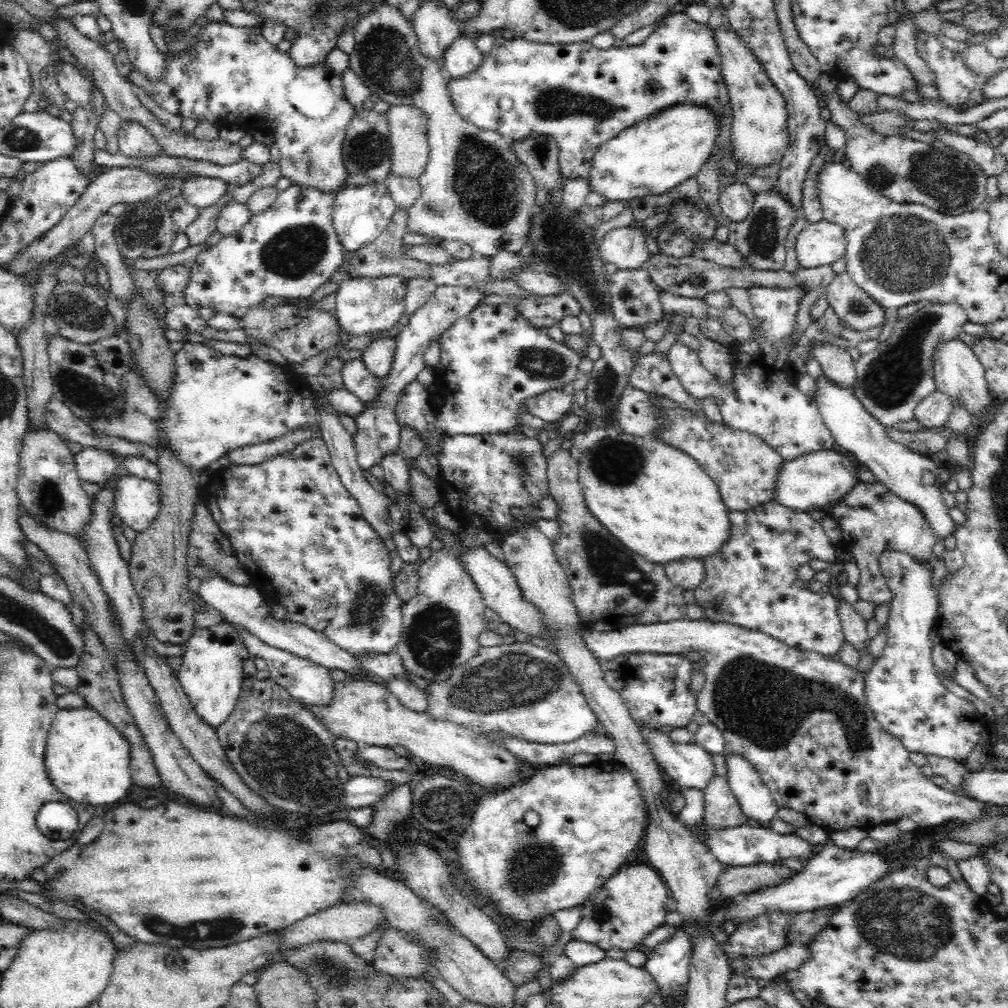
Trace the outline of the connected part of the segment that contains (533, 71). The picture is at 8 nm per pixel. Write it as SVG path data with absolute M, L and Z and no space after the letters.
M678 9L658 22L654 32L637 46L598 50L590 41L541 44L519 37L506 40L502 35L497 36L492 50L483 56L480 67L460 78L451 77L447 87L457 114L482 131L498 132L508 141L521 141L538 135L552 136L558 145L558 173L570 179L588 178L597 148L648 116L679 104L692 103L707 107L721 124L729 100L713 30L707 25L697 24Z

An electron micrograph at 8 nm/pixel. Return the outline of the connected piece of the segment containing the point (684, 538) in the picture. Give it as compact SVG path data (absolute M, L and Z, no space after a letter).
M620 433L618 438L614 440L600 440L596 442L592 448L579 459L579 484L582 488L585 506L588 511L612 534L616 536L626 548L630 548L632 552L644 556L648 562L663 564L672 563L682 558L687 559L706 559L707 556L715 555L724 542L728 541L730 537L730 522L728 519L728 507L724 506L721 500L719 489L716 487L714 481L708 477L708 474L689 456L679 448L674 448L672 445L664 443L664 441L644 440L644 438L628 433Z

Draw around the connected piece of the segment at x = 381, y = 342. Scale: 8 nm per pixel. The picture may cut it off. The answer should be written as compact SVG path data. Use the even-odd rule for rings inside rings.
M382 337L372 341L362 354L362 363L374 377L382 379L392 368L396 339Z

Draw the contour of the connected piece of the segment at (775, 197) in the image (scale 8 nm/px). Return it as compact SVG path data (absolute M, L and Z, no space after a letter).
M774 182L770 189L754 194L754 202L747 218L740 220L739 223L728 225L727 242L750 263L752 270L777 271L783 268L786 254L783 244L786 234L790 232L800 212L803 212L803 205L800 204L800 208L794 208L793 204L777 191L776 185L777 182Z

